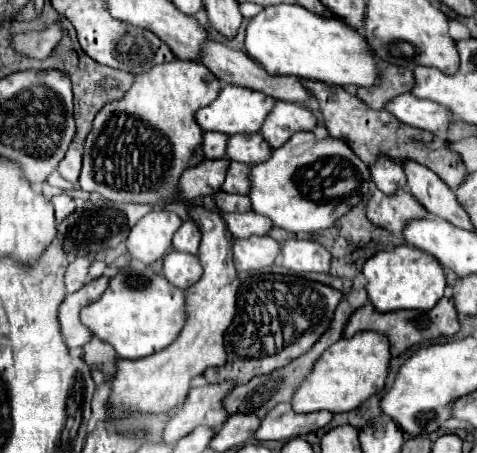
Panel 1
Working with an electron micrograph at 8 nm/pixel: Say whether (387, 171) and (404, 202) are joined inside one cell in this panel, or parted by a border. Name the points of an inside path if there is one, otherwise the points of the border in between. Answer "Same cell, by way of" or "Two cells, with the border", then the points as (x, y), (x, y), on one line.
Two cells, with the border (372, 186), (378, 187), (382, 192), (385, 193), (394, 193), (398, 188), (407, 189)

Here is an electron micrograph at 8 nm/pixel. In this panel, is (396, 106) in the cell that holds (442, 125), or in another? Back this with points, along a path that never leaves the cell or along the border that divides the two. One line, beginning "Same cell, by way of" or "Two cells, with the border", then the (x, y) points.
Same cell, by way of (410, 116)

